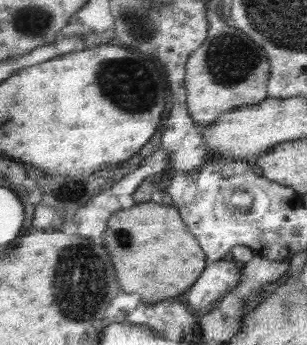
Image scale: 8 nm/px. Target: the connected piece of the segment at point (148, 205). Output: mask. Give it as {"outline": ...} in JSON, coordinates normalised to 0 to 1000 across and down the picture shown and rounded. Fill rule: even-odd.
{"outline":[[[489,580],[417,586],[407,603],[362,626],[365,672],[358,661],[345,672],[345,719],[358,719],[358,736],[371,742],[397,841],[417,852],[463,852],[463,875],[476,881],[612,846],[612,835],[655,809],[678,765],[651,701],[599,649],[586,609],[567,609],[564,591]]]}

